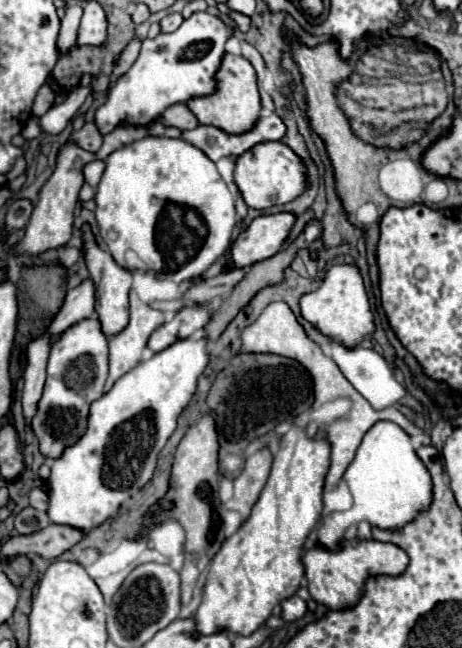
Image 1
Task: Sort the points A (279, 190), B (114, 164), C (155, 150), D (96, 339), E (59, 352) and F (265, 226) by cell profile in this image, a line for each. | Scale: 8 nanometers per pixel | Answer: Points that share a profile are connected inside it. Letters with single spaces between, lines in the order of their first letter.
A
B C
D E
F

